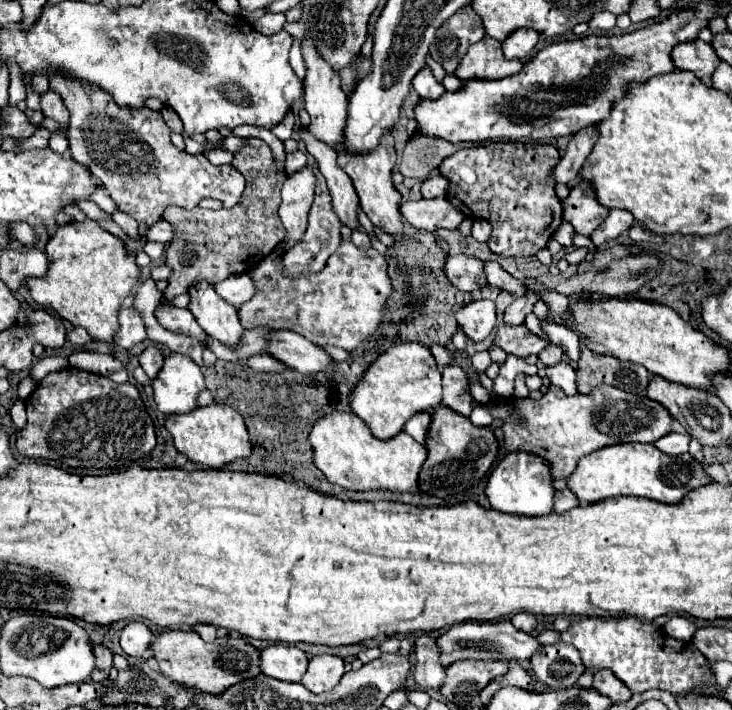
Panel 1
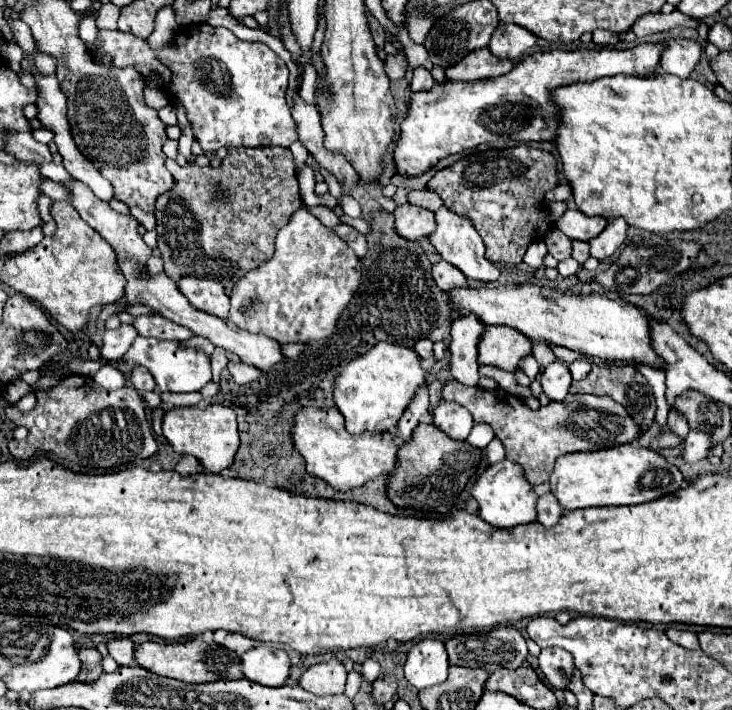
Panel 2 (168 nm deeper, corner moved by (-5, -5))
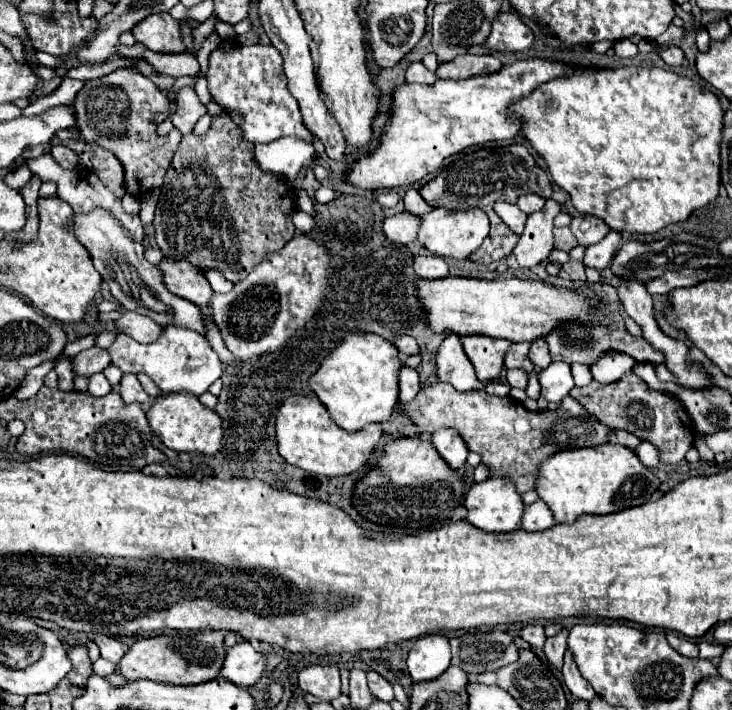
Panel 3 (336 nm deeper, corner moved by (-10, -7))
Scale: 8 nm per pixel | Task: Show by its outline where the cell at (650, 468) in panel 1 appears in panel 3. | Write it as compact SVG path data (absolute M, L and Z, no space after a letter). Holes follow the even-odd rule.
M608 443L600 447L584 447L576 449L576 455L572 455L572 449L566 451L560 451L542 463L536 483L536 493L544 503L548 503L558 523L572 523L582 513L616 513L662 495L660 479L652 473L652 469L640 463L632 449L624 445Z

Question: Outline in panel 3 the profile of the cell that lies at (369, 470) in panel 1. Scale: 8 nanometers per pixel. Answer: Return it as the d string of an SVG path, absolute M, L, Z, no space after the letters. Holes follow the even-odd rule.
M292 397L286 399L276 417L276 437L278 451L290 463L308 473L326 475L326 477L346 477L366 469L368 459L376 451L384 431L380 425L368 425L364 431L348 433L336 423L332 415L316 397Z

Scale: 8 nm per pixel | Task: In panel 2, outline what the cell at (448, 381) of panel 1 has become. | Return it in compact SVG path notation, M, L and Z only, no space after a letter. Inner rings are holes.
M441 401L433 411L433 425L455 441L465 441L473 427L473 417L459 403Z

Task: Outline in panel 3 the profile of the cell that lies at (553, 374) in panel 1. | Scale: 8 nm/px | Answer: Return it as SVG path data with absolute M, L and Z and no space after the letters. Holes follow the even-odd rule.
M552 363L538 375L538 379L542 385L542 397L546 401L562 401L574 387L568 363Z

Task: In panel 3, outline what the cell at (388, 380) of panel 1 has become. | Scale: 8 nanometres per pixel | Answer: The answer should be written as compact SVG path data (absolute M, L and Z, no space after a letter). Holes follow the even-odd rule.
M346 335L344 343L322 361L322 367L310 379L310 387L326 405L336 425L350 433L370 423L386 423L398 407L398 377L404 367L398 355L396 345L378 335Z

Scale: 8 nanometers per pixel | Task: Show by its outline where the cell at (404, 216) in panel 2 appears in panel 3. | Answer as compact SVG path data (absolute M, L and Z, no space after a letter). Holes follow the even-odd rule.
M402 211L394 217L388 217L384 221L384 235L388 239L392 239L394 243L402 243L408 245L412 241L418 239L418 231L420 231L420 217L408 211Z

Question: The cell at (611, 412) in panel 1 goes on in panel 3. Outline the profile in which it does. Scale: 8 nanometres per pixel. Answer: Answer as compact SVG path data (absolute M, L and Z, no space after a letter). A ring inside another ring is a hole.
M434 383L424 387L416 399L400 409L420 427L422 437L430 437L440 427L456 427L470 451L482 455L490 467L490 477L508 475L516 483L518 493L536 487L538 467L554 453L576 447L596 447L608 443L612 427L600 423L574 397L566 397L556 411L528 411L512 397L494 397L484 389L456 391L450 383Z

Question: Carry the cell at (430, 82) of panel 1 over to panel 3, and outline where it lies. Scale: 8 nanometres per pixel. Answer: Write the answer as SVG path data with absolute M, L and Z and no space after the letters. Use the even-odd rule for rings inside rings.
M412 63L406 71L406 81L408 83L424 83L424 85L432 85L436 81L436 75L430 73L422 63Z

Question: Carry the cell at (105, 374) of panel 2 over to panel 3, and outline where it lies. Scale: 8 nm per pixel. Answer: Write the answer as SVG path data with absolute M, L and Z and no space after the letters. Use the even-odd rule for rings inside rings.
M98 373L98 375L92 375L90 377L90 385L88 385L88 393L96 395L96 397L102 397L102 395L108 395L112 391L112 385L108 383L108 379Z

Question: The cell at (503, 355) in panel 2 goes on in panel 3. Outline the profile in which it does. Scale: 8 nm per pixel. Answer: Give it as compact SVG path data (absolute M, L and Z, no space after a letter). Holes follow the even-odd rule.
M468 335L462 337L464 351L468 353L468 359L476 367L476 375L480 381L492 381L498 379L504 369L504 355L510 349L508 339L488 339L480 335Z

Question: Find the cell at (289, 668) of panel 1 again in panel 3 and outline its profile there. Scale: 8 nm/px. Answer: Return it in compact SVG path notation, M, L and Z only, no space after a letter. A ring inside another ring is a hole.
M242 641L226 651L224 671L220 675L244 689L250 689L266 675L266 657L248 641Z

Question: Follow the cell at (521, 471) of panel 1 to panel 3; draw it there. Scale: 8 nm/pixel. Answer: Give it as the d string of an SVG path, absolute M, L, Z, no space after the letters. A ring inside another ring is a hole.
M492 477L480 483L474 483L470 491L466 493L464 505L468 509L468 521L474 527L480 527L482 531L494 531L494 533L508 533L516 531L522 525L522 513L524 513L524 503L520 493L516 493L516 485L508 477Z

